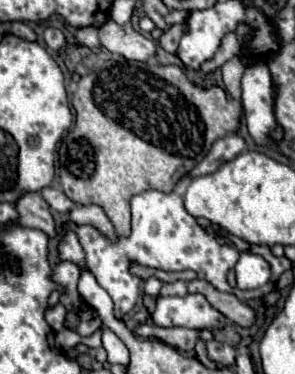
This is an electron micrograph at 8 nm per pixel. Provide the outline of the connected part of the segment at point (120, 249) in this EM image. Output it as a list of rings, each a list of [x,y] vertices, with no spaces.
[[[146,190],[132,198],[132,234],[128,238],[120,238],[112,244],[92,226],[78,226],[76,234],[86,252],[88,270],[96,276],[100,286],[110,294],[114,302],[114,312],[122,318],[131,311],[140,296],[138,288],[142,280],[129,271],[130,262],[138,262],[142,266],[174,272],[174,270],[194,270],[198,278],[210,282],[220,292],[230,292],[226,282],[226,272],[230,270],[230,244],[220,246],[212,234],[196,224],[196,220],[184,210],[182,198],[172,194],[162,194],[158,190]]]

